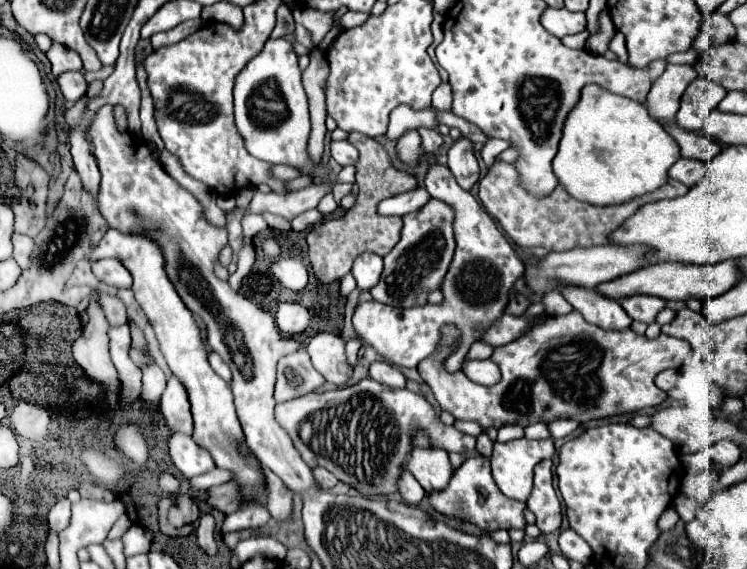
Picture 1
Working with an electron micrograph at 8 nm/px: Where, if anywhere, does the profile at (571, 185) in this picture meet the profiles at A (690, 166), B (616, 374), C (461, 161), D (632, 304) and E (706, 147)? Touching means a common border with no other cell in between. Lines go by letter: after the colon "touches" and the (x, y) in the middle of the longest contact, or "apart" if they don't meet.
A: touches (670, 166)
B: apart
C: apart
D: apart
E: touches (674, 139)

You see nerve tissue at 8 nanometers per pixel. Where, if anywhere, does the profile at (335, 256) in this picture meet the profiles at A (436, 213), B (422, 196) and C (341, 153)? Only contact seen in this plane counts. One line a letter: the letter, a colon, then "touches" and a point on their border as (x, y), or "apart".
A: touches (398, 239)
B: touches (387, 198)
C: touches (356, 150)

